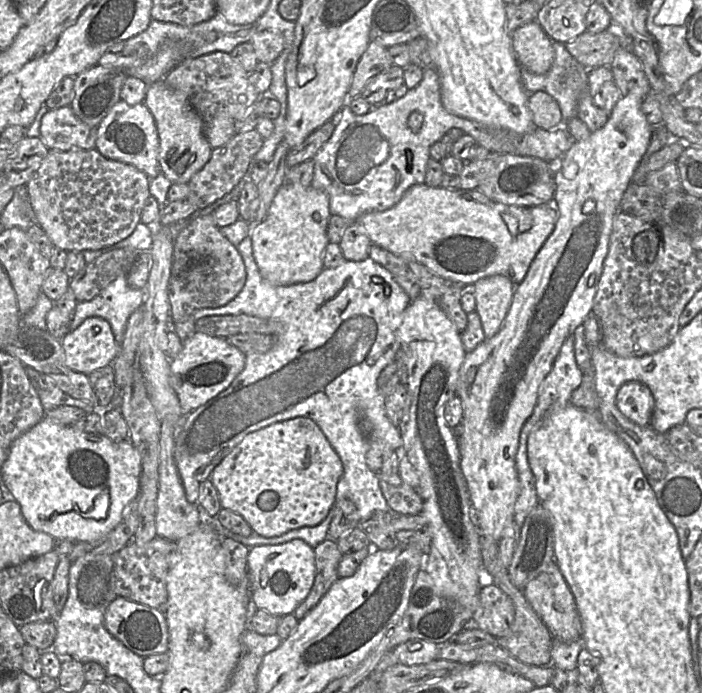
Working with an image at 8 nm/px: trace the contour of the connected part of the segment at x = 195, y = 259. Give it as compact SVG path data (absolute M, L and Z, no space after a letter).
M211 214L190 217L189 224L178 234L173 242L173 260L168 283L168 297L173 323L184 322L192 314L203 308L224 306L234 299L246 282L246 270L241 255L220 232Z

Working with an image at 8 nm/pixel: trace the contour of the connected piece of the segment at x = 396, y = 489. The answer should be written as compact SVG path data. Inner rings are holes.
M399 474L380 477L380 486L389 507L396 514L415 515L422 512L423 501L417 488L406 484Z

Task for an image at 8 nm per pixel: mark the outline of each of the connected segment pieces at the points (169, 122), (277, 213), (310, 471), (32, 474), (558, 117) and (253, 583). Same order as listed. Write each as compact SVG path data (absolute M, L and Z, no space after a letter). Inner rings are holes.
M164 79L149 85L143 102L151 112L158 133L158 161L162 174L172 183L188 184L191 177L208 162L212 147L203 131L203 121L187 97L169 87Z
M284 182L284 184L277 191L268 209L265 219L261 223L259 223L257 226L251 226L251 232L249 234L252 240L253 257L263 279L266 280L268 283L275 286L287 286L287 285L293 285L297 283L310 282L314 280L324 268L323 254L327 244L329 243L329 239L327 237L327 225L328 225L328 220L330 215L331 213L329 209L329 196L327 195L327 193L325 193L322 190L315 189L311 185L302 186L300 184Z
M295 417L288 420L272 423L259 430L248 433L233 450L213 469L210 480L216 487L222 508L230 509L240 514L251 526L254 532L264 537L275 537L289 530L304 526L315 526L322 522L336 501L337 485L344 473L342 460L328 441L319 426L308 417Z
M45 416L21 434L11 445L1 476L21 507L26 522L53 538L76 542L97 542L122 520L124 508L139 494L141 456L129 440L115 441L101 433L87 433L61 425Z
M546 92L529 93L528 106L532 114L533 124L537 128L550 130L565 123L559 104Z
M302 539L276 545L255 545L249 550L247 563L252 605L278 617L292 614L308 596L314 583L314 548Z

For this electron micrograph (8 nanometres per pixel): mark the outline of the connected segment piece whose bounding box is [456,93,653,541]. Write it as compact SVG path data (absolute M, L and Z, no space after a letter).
M628 93L623 95L609 113L606 124L599 130L591 132L590 136L581 141L575 141L571 147L560 157L549 162L555 177L554 204L559 210L559 217L551 235L538 251L532 261L528 272L522 282L515 287L511 305L499 331L491 338L485 338L474 350L466 353L464 362L459 370L456 382L456 394L460 397L463 406L463 419L459 428L459 447L461 468L466 479L472 506L477 512L479 527L483 533L491 536L496 541L502 537L505 528L512 523L515 515L515 503L519 493L519 480L515 464L515 457L519 446L519 436L526 420L531 416L537 402L538 390L541 382L550 372L553 362L557 357L564 341L572 335L574 330L581 326L584 320L592 314L593 301L597 292L598 283L603 270L604 260L608 253L610 235L612 232L614 216L619 210L620 201L632 182L635 170L644 156L653 132L653 127L648 123L642 111L642 102L645 96L641 93Z

